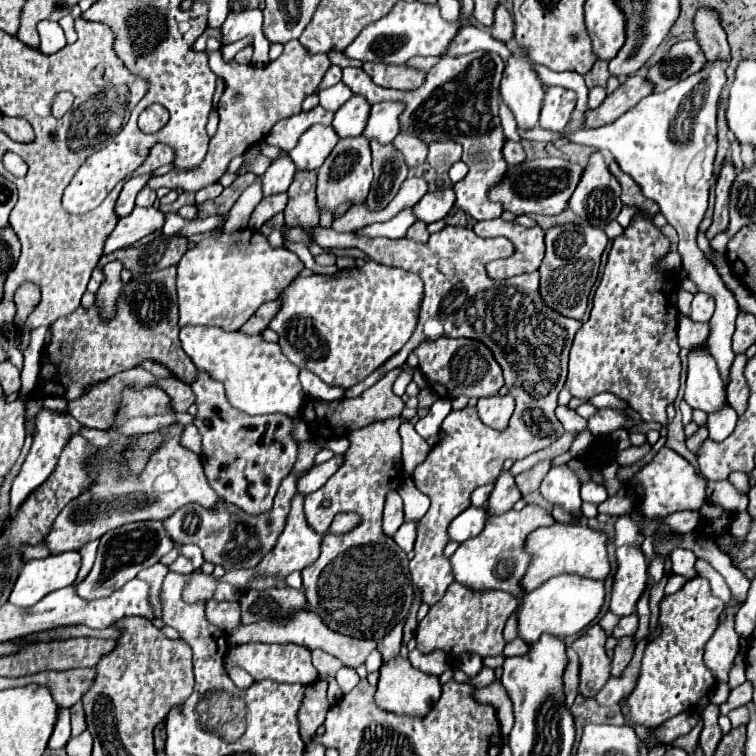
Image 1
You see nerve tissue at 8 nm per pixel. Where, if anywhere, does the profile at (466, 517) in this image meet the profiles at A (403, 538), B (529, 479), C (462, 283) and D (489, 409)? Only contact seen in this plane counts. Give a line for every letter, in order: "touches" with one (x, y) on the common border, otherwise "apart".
A: apart
B: apart
C: touches (454, 518)
D: apart

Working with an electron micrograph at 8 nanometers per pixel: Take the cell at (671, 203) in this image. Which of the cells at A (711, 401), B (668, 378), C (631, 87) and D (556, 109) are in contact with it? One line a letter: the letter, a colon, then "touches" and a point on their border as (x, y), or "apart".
A: touches (716, 366)
B: touches (636, 184)
C: touches (619, 116)
D: touches (550, 130)

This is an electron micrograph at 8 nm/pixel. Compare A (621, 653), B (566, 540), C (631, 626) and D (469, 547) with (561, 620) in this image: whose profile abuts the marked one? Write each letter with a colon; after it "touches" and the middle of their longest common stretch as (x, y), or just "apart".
A: apart
B: touches (561, 574)
C: apart
D: touches (517, 614)

